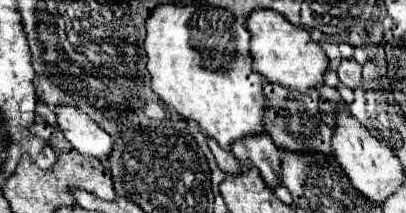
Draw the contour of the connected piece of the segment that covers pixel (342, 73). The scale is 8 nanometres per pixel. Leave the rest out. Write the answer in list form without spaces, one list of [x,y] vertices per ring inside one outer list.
[[[343,59],[337,75],[339,75],[343,85],[347,85],[351,89],[357,89],[359,81],[361,81],[361,65],[355,59]]]

